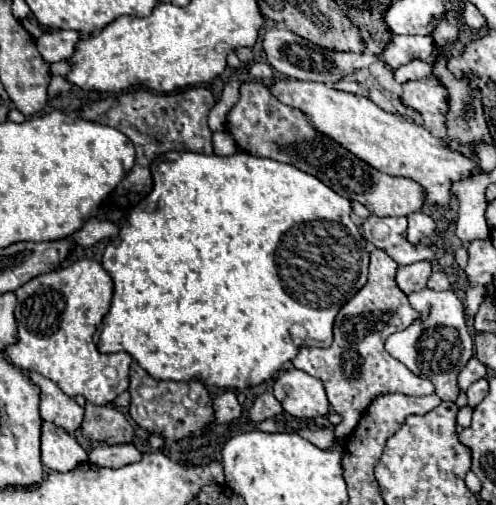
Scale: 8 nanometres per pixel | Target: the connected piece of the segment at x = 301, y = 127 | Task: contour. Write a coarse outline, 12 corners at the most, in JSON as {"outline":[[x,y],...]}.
{"outline":[[264,82],[242,84],[226,130],[242,152],[292,164],[374,216],[426,202],[318,134]]}

